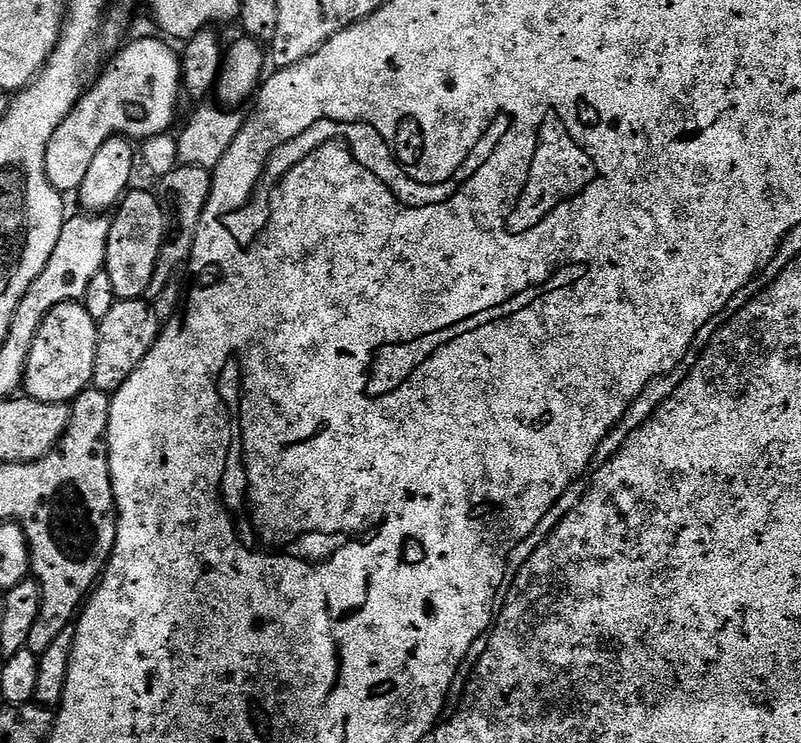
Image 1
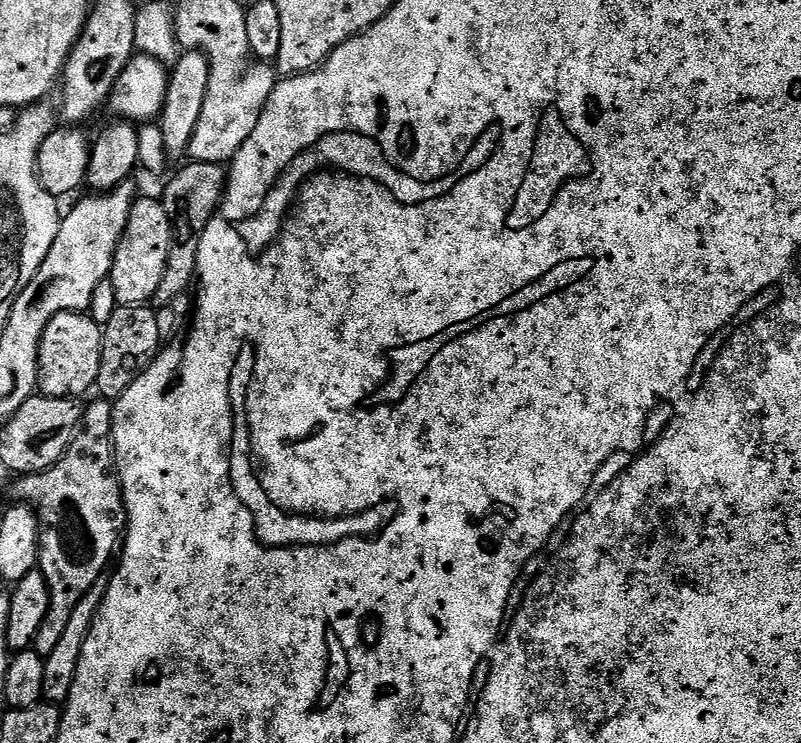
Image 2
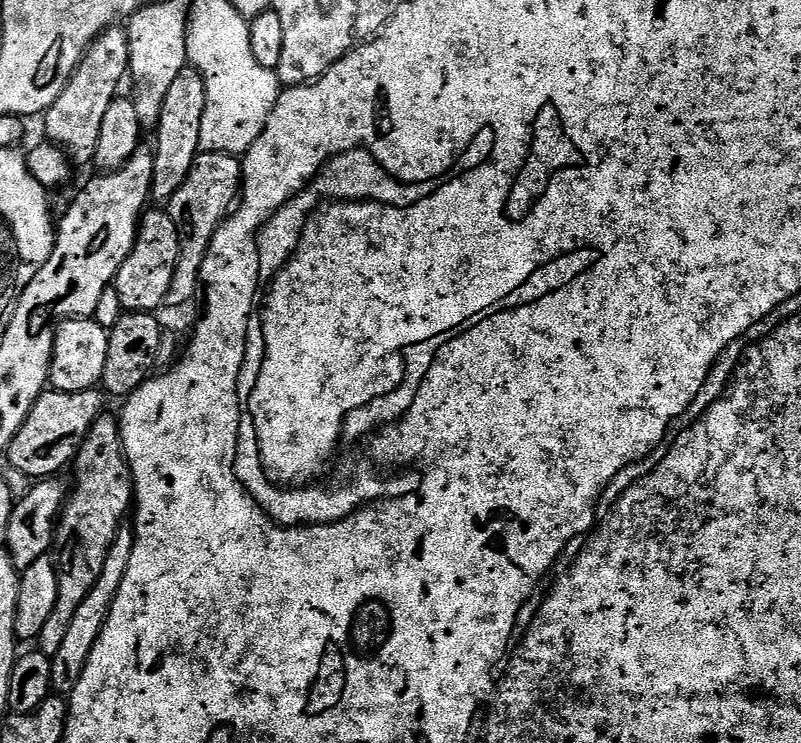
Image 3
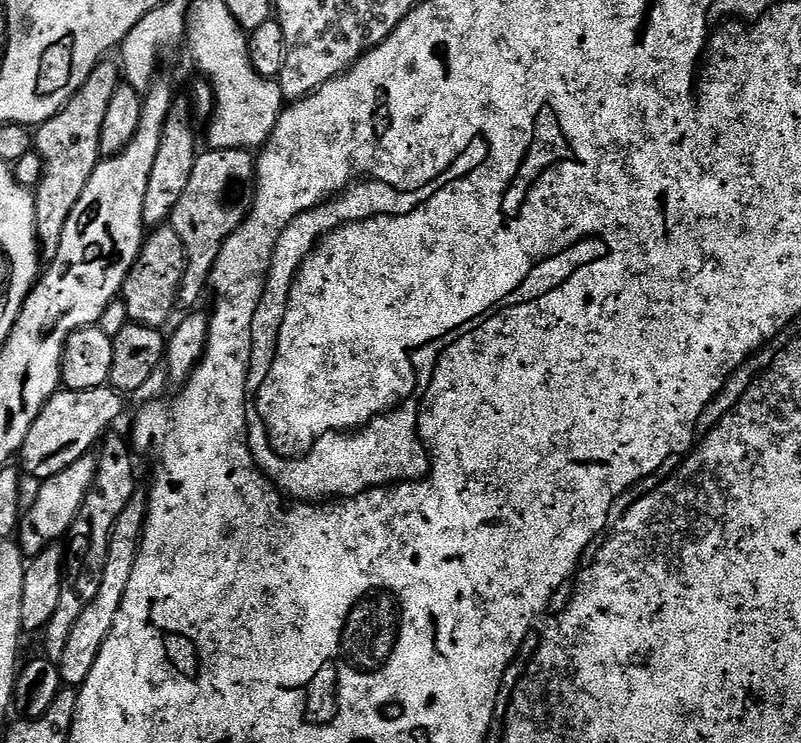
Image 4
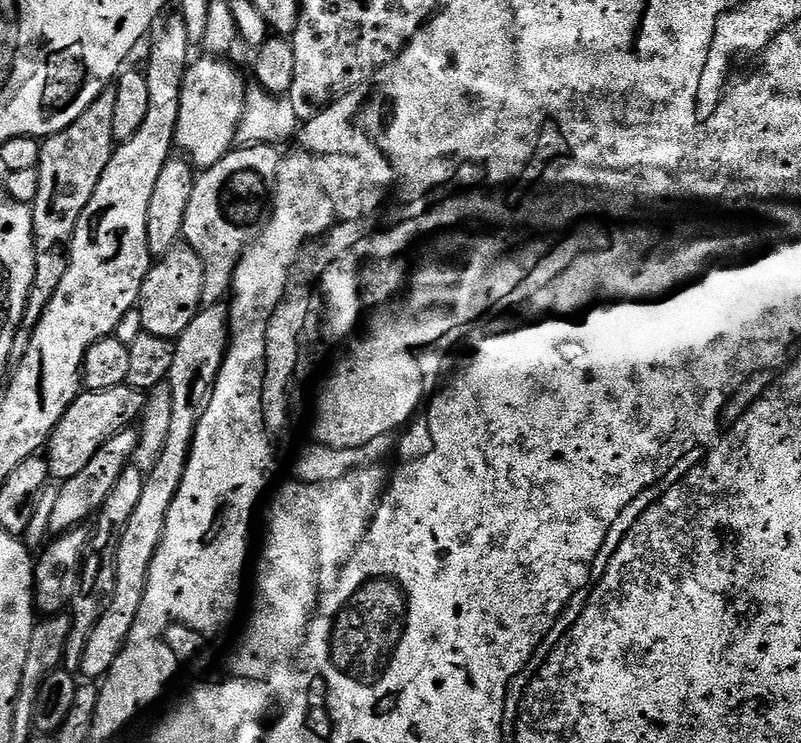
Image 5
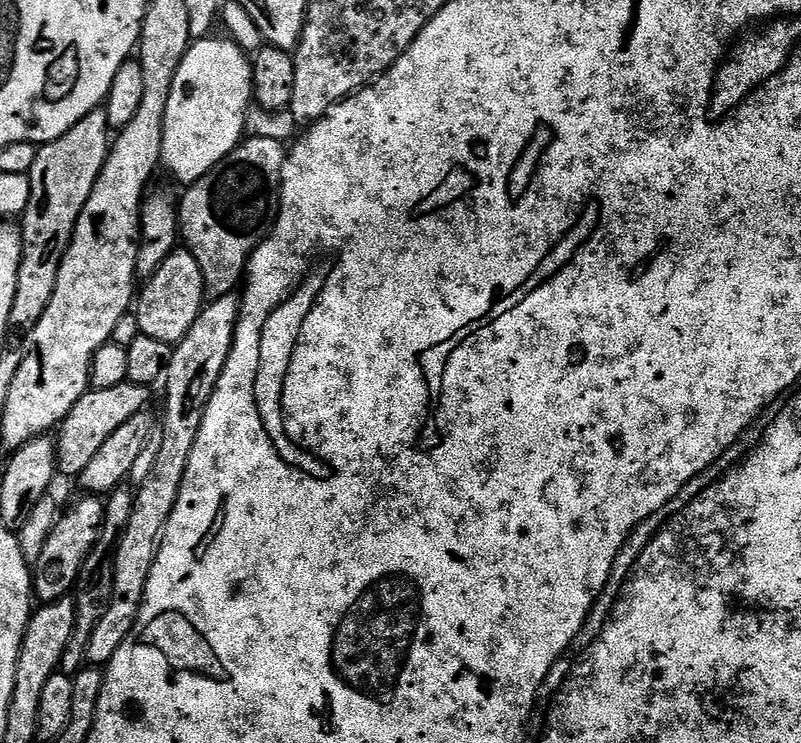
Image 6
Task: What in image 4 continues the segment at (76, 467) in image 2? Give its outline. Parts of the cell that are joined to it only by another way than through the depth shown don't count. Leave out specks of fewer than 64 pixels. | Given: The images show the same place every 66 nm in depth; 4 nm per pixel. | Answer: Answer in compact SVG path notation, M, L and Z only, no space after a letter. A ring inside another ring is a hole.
M105 435L99 445L96 483L74 518L72 531L66 540L66 567L62 594L58 598L58 610L54 610L54 618L50 618L47 628L42 632L43 655L53 662L59 662L62 658L66 651L66 642L70 642L70 634L74 631L74 624L84 613L88 601L98 594L98 586L102 586L102 570L106 566L112 528L118 522L122 510L137 495L136 468L132 465L133 449L125 437L124 441L122 437L112 435Z

